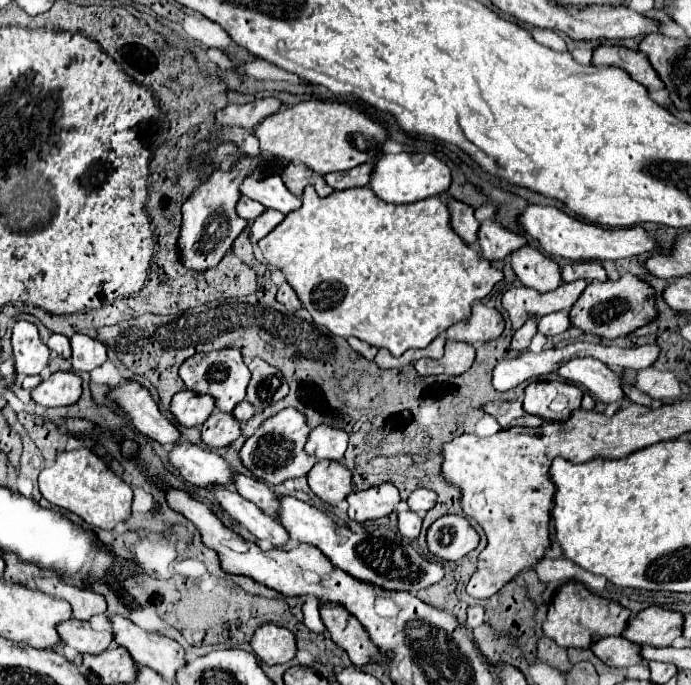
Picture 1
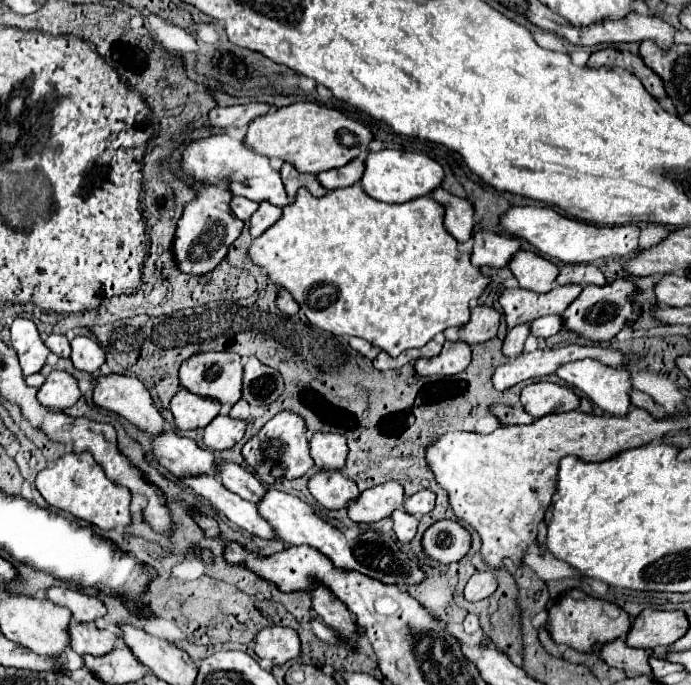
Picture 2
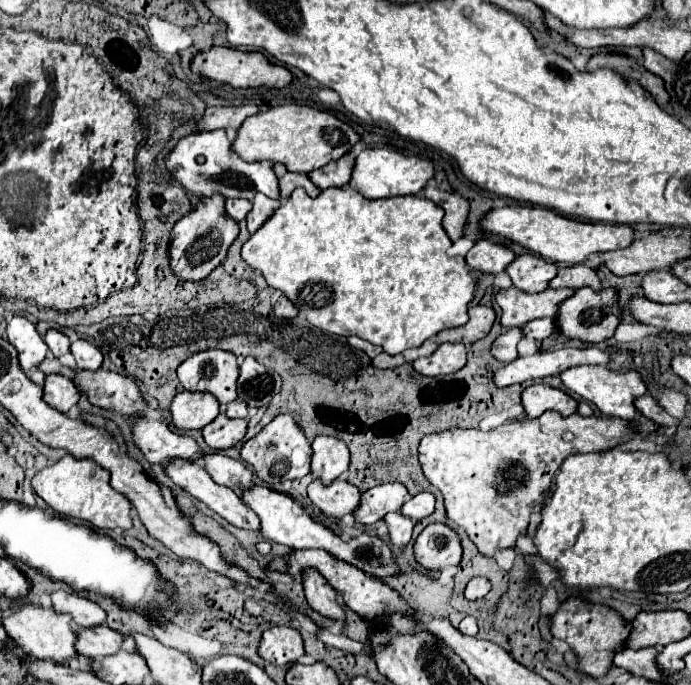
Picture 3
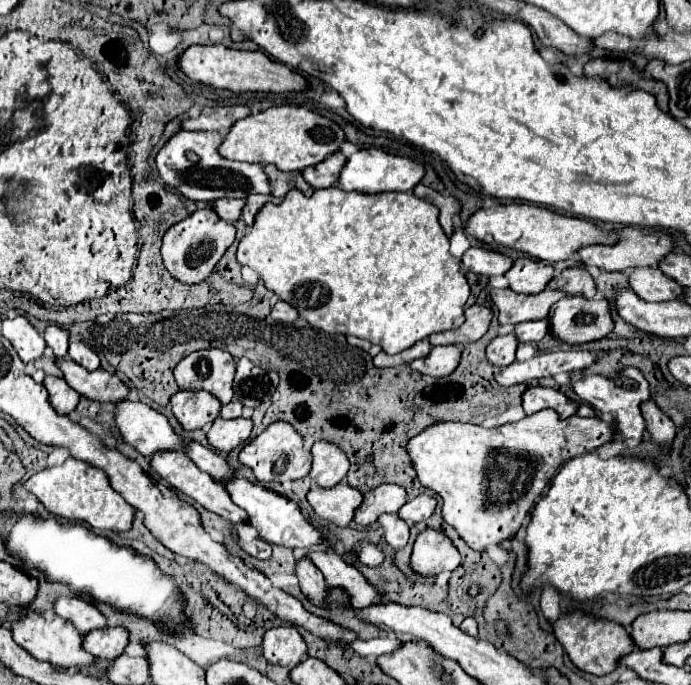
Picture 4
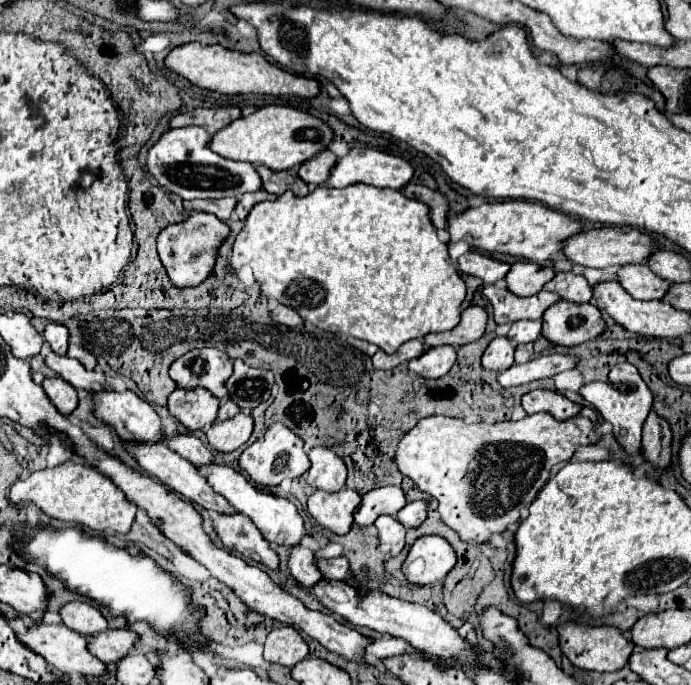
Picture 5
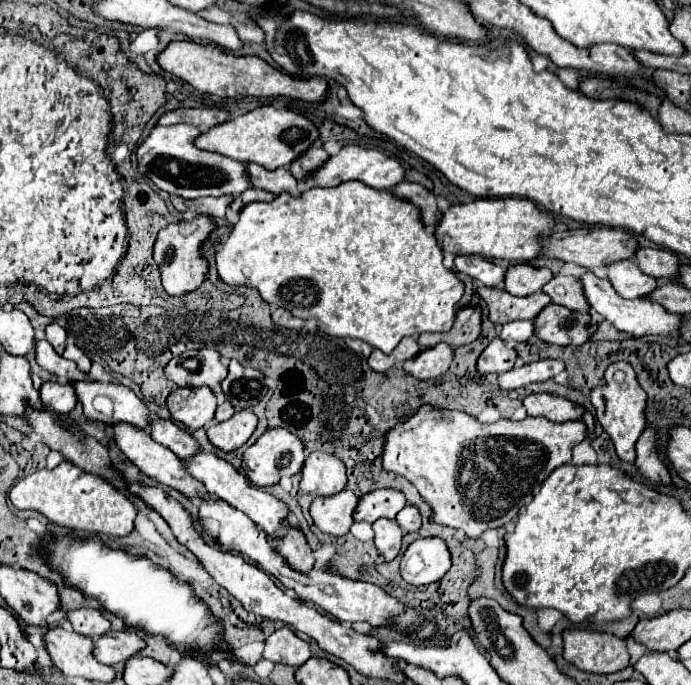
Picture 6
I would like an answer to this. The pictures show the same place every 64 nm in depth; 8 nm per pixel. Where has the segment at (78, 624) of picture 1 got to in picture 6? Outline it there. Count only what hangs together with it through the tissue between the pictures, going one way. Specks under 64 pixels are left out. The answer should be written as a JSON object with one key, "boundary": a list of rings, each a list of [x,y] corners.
{"boundary":[[[108,630],[94,642],[94,658],[98,658],[98,662],[108,666],[124,664],[144,646],[146,642],[134,630],[120,630],[120,632]]]}

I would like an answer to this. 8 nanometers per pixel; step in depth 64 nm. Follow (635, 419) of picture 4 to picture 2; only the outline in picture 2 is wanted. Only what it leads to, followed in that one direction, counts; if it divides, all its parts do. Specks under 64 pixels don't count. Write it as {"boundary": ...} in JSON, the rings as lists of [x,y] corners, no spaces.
{"boundary":[[[584,358],[584,360],[576,360],[576,362],[568,362],[566,366],[560,366],[556,372],[568,386],[572,386],[574,390],[584,392],[596,406],[600,406],[602,410],[608,410],[614,416],[624,416],[630,408],[630,390],[632,390],[632,382],[630,382],[630,374],[628,370],[622,368],[610,368],[598,360],[592,358]]]}

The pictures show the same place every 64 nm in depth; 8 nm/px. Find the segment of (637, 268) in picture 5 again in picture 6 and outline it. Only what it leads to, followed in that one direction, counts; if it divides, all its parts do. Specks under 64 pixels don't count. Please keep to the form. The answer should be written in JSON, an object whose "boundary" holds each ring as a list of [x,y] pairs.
{"boundary":[[[632,260],[610,264],[608,280],[624,298],[644,298],[658,288],[658,280],[644,274]]]}

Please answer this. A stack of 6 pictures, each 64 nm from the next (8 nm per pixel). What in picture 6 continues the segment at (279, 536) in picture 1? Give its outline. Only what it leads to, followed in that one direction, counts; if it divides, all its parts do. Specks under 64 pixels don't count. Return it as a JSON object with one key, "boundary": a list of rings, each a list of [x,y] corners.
{"boundary":[[[118,424],[118,426],[110,426],[110,428],[114,430],[114,442],[118,444],[118,448],[128,456],[128,460],[132,460],[140,468],[140,472],[158,480],[160,484],[166,484],[166,486],[182,492],[186,498],[210,498],[210,492],[202,486],[202,482],[198,482],[194,476],[188,474],[182,458],[178,458],[166,446],[152,440],[150,434],[146,434],[144,430],[138,430],[136,426],[130,426],[130,424]]]}

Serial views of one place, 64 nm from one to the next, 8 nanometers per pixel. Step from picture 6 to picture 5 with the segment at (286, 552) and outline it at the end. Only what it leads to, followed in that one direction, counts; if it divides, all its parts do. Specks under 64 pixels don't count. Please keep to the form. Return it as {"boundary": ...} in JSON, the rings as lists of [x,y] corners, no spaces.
{"boundary":[[[294,546],[290,548],[290,572],[298,580],[302,588],[312,588],[320,578],[320,570],[316,568],[314,554],[306,546]]]}

